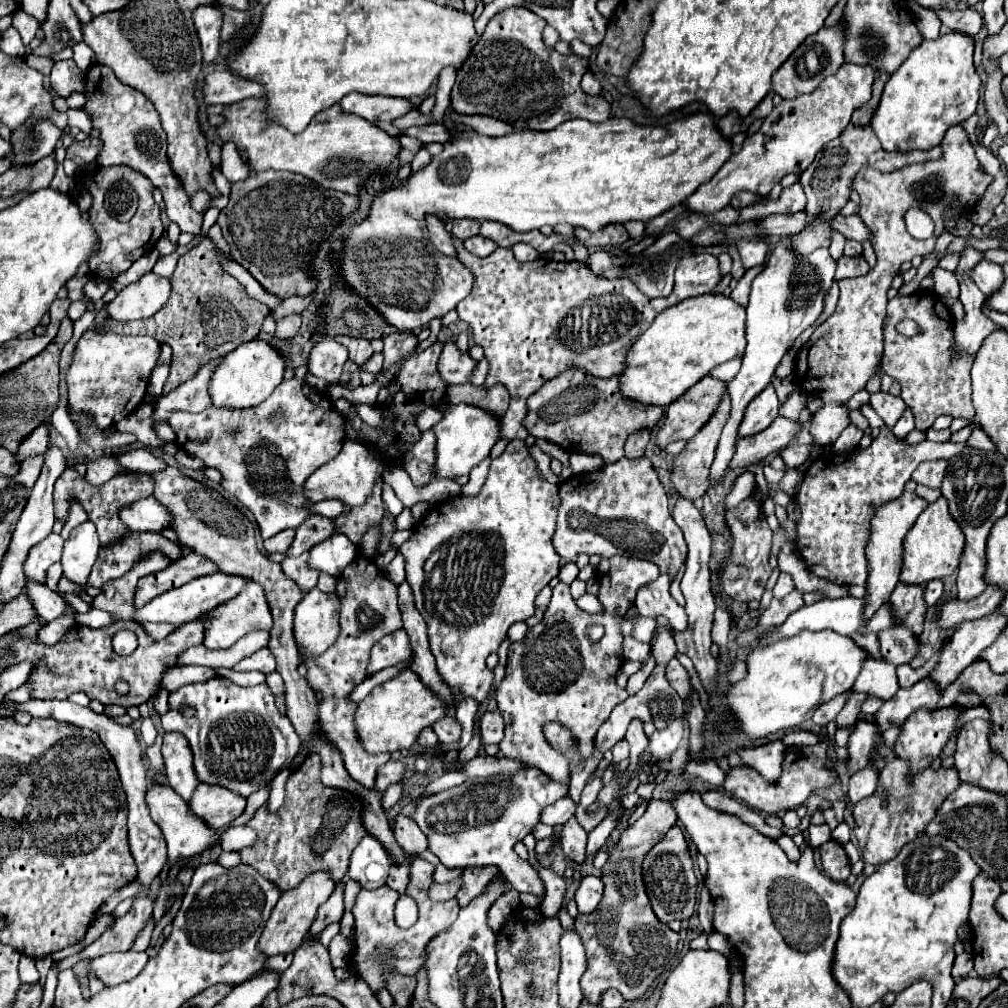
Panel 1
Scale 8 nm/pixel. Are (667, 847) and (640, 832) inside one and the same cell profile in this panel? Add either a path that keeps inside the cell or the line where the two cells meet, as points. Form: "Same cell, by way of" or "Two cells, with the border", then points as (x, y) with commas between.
Two cells, with the border (667, 924), (659, 921), (651, 907), (642, 878), (642, 862), (645, 855), (663, 839), (667, 831), (677, 824)

